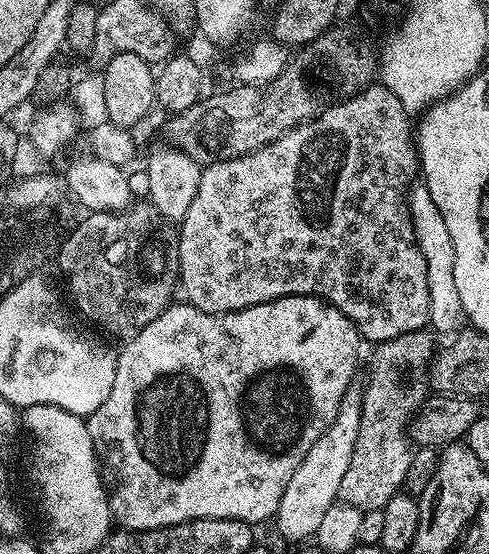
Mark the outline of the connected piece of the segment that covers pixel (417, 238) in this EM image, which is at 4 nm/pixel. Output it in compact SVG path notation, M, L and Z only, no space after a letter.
M415 181L408 188L408 210L410 227L414 231L414 242L418 244L424 257L424 265L428 269L428 299L430 301L429 326L439 336L454 337L467 326L468 320L460 305L460 293L456 293L456 269L452 253L452 237L448 233L448 225L444 217L440 217L440 209L436 209L436 201L432 201L432 193L428 193L425 182Z

